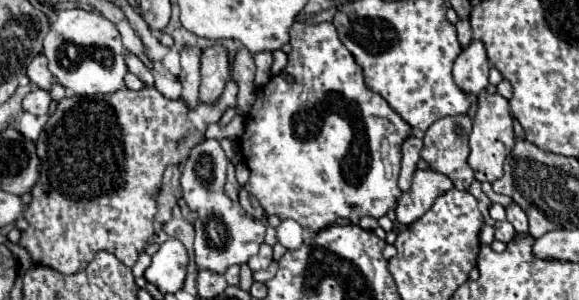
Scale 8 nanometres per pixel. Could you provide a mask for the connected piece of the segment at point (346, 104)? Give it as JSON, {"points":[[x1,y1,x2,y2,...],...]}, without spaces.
{"points":[[296,22,290,28,290,44,292,52,284,72,294,76,296,82,288,84,284,76,272,76,246,116,246,128,238,144,252,174,244,188,260,200,268,216,274,214,280,220,292,218,310,232,320,232,338,218,358,224,364,216,386,216,390,210,396,210,396,200,402,196,398,188,402,142,412,134,412,126,380,94,368,90,362,68,340,42,332,22]]}

